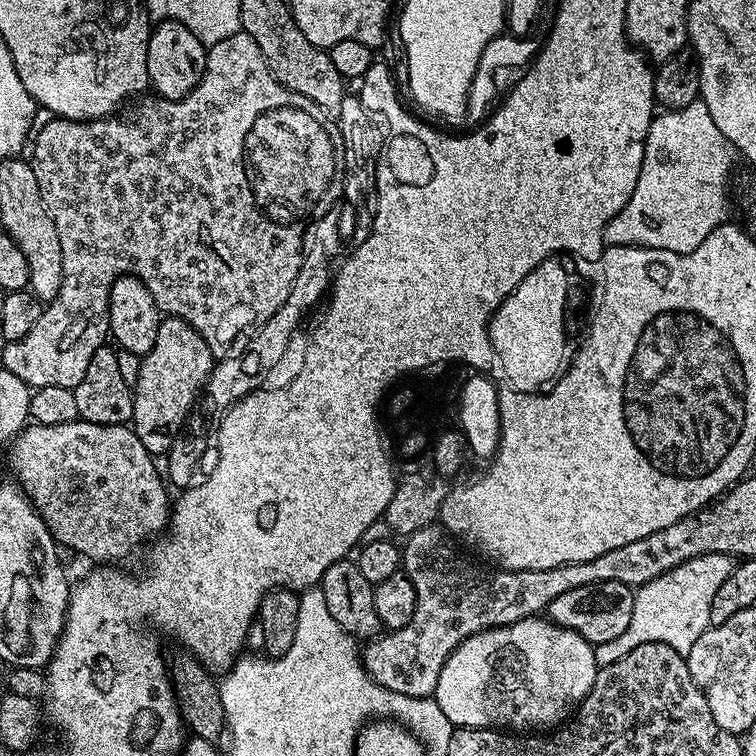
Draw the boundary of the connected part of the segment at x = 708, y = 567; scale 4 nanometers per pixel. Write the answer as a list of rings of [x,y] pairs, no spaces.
[[[706,554],[690,558],[690,562],[682,562],[682,566],[674,566],[674,570],[666,570],[658,578],[639,585],[635,589],[634,615],[630,618],[630,626],[626,626],[626,634],[618,634],[614,642],[595,645],[597,669],[610,666],[610,662],[618,662],[618,658],[630,654],[630,650],[638,650],[638,646],[650,642],[665,644],[686,654],[710,627],[710,606],[714,602],[714,594],[718,594],[722,582],[730,578],[733,567],[731,556]]]

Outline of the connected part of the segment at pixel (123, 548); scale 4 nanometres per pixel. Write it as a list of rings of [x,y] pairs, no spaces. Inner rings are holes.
[[[75,420],[74,422],[62,422],[62,426],[42,426],[41,424],[32,424],[25,427],[14,440],[11,441],[8,452],[8,464],[12,467],[15,483],[24,489],[33,506],[36,507],[36,513],[43,518],[46,526],[50,530],[50,534],[55,538],[57,545],[73,548],[76,552],[81,552],[84,556],[96,560],[92,562],[124,562],[128,555],[139,546],[143,540],[151,541],[153,538],[159,537],[161,533],[168,527],[170,519],[170,496],[168,500],[169,489],[166,487],[165,477],[156,469],[153,453],[146,450],[146,446],[142,446],[142,442],[138,438],[135,430],[128,424],[95,424],[89,420]],[[71,488],[77,488],[80,493],[73,498],[72,504],[68,504],[68,491]]]

